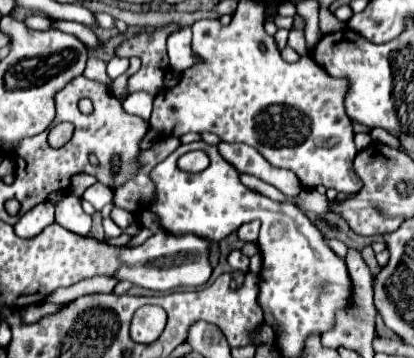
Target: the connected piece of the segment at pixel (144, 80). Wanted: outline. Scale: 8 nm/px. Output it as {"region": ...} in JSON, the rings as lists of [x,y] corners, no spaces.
{"region":[[[166,27],[156,29],[154,33],[142,33],[138,37],[132,37],[130,41],[122,43],[118,47],[118,57],[132,57],[138,55],[142,59],[142,67],[138,73],[130,75],[126,91],[148,91],[156,95],[164,87],[164,73],[168,67],[168,55],[166,55],[166,39],[172,31],[178,27]]]}

